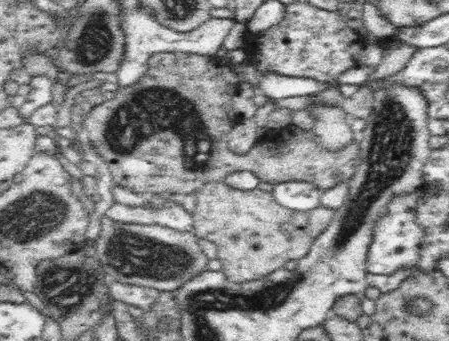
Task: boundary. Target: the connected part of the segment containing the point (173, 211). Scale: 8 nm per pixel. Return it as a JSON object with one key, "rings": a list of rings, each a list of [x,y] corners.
{"rings":[[[119,202],[106,210],[107,217],[113,221],[127,224],[161,225],[179,231],[193,230],[193,215],[183,206],[167,202],[161,208],[154,206],[126,206]]]}

